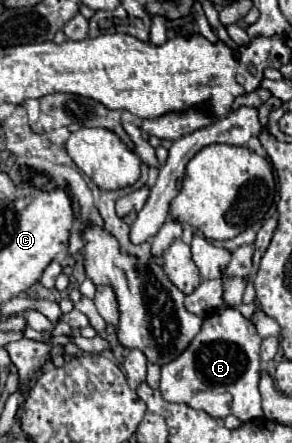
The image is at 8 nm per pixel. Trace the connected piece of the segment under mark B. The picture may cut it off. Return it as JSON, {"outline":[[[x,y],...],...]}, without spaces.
{"outline":[[[217,308],[205,316],[201,332],[189,350],[161,368],[161,394],[167,402],[183,402],[195,410],[205,410],[215,418],[229,414],[241,422],[263,418],[261,394],[257,388],[261,360],[261,338],[255,326],[233,308]]]}

